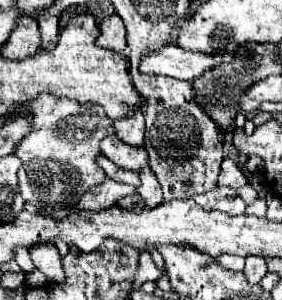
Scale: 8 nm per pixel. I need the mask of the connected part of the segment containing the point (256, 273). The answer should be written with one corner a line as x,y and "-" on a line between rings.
246,258
246,266
242,272
250,284
258,284
266,274
266,264
262,258

